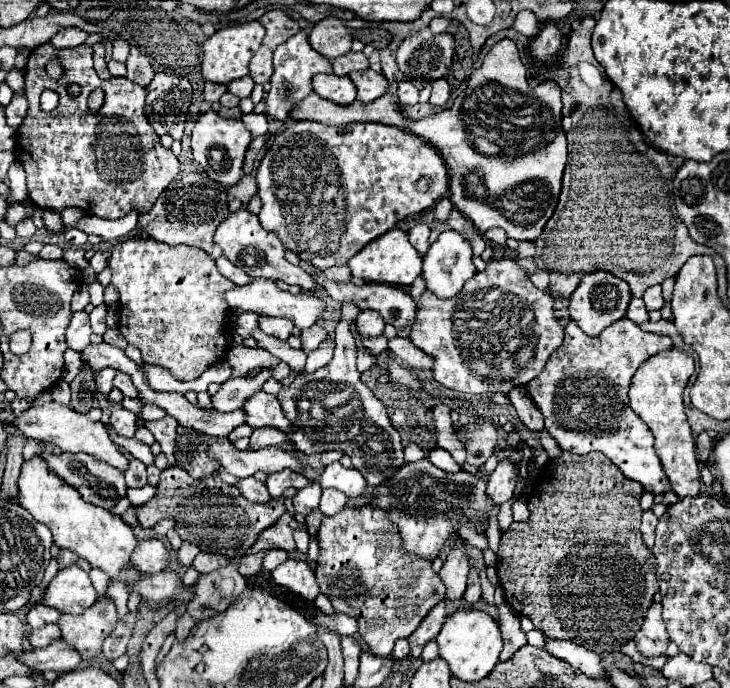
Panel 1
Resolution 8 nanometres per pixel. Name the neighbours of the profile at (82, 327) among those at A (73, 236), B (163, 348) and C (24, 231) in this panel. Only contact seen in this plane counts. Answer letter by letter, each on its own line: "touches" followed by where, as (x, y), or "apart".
A: apart
B: apart
C: apart

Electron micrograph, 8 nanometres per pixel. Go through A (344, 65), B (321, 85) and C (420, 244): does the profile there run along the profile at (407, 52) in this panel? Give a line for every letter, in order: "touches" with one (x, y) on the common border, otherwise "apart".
A: apart
B: apart
C: apart

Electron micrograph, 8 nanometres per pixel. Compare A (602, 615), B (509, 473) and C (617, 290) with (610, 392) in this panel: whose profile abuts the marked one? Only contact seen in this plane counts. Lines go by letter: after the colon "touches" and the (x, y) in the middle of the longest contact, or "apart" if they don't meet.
A: touches (609, 461)
B: apart
C: touches (599, 332)

